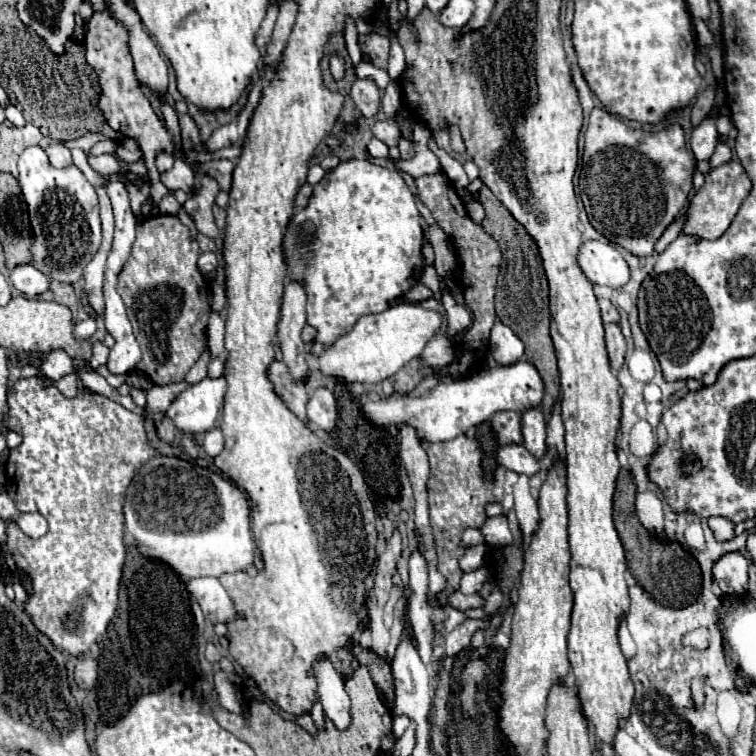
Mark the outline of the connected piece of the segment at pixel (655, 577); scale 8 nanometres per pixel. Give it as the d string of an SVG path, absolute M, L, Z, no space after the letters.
M620 469L618 483L616 483L616 493L614 493L614 525L620 535L620 541L626 551L626 561L628 561L628 571L634 575L634 579L648 591L654 593L654 597L660 603L670 603L672 605L672 585L676 583L676 607L684 607L696 601L700 595L700 583L702 583L702 571L694 555L684 549L684 545L668 539L658 539L650 531L642 527L642 523L636 517L636 507L634 507L634 479L628 469Z

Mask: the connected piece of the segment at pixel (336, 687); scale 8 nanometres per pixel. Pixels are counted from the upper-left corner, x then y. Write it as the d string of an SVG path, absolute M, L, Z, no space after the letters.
M318 657L312 663L312 673L318 683L318 697L324 713L338 729L346 729L350 725L350 697L344 691L344 679L336 671L332 657Z

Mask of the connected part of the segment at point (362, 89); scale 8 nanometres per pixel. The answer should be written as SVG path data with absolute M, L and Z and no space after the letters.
M356 79L352 85L352 91L350 91L350 97L352 97L356 109L364 117L374 117L380 109L380 91L372 81Z

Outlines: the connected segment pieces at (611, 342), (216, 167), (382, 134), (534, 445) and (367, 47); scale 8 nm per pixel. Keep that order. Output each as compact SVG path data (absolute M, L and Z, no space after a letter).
M616 323L604 325L604 331L606 331L606 349L608 349L610 365L612 365L614 371L620 371L620 367L624 363L624 355L626 355L624 335L622 335L622 331Z
M206 161L206 163L196 163L196 169L202 173L210 173L218 183L222 191L230 191L232 185L232 171L234 171L234 161Z
M376 121L376 125L372 127L372 133L376 139L384 141L388 147L394 147L398 145L398 139L400 139L400 129L394 121Z
M538 407L522 413L522 445L534 457L542 457L546 453L546 421Z
M376 33L372 35L360 35L358 37L362 53L374 63L376 67L386 69L388 67L388 51L390 51L390 37L380 37Z

